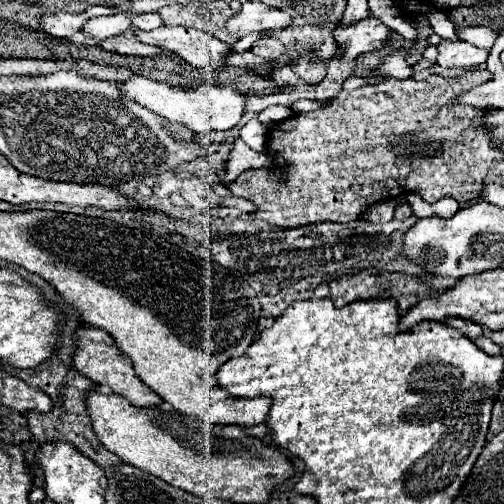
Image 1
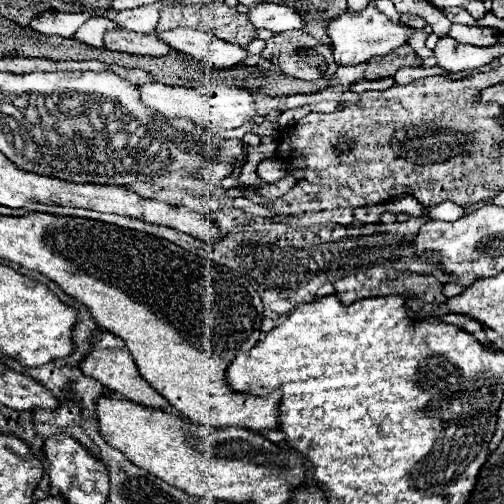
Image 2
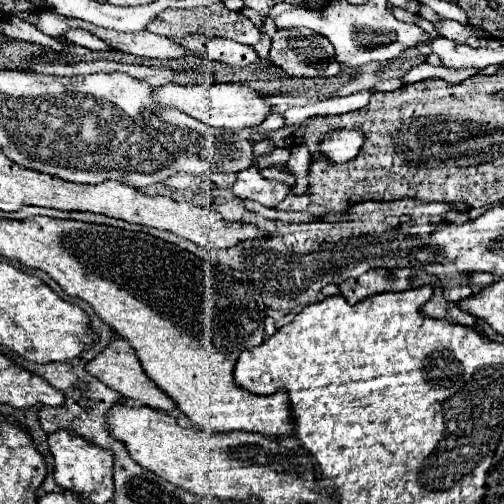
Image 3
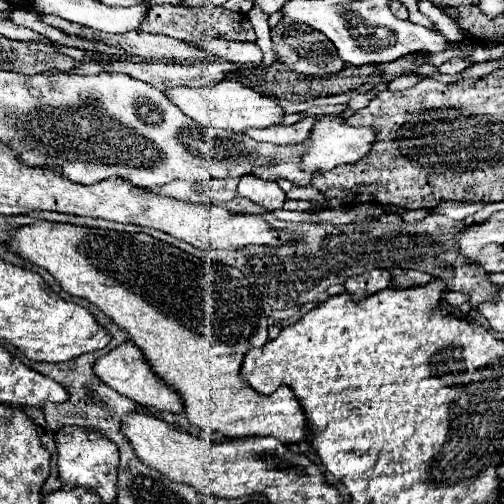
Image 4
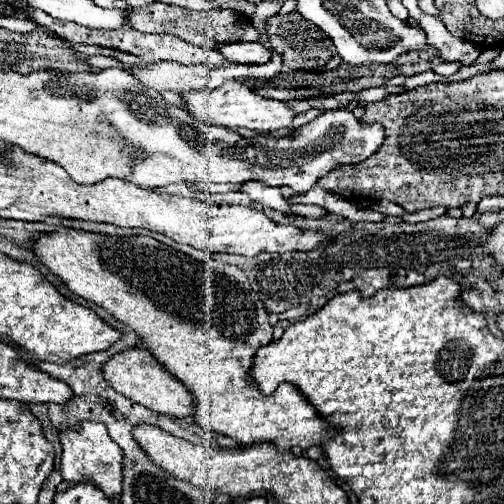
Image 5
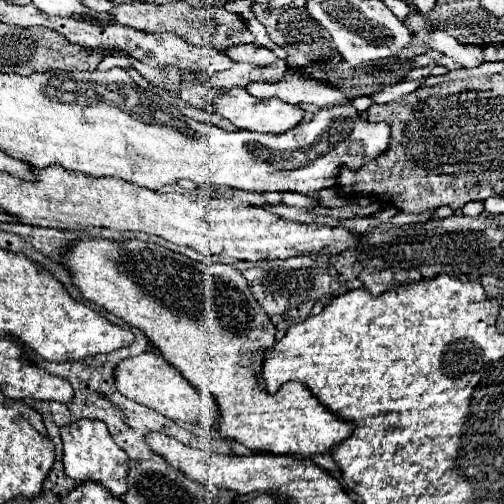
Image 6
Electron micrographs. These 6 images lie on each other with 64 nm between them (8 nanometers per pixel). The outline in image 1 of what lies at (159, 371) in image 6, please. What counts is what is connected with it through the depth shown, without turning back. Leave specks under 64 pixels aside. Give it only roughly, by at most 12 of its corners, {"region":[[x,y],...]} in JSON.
{"region":[[80,326],[72,364],[134,406],[162,402],[108,332]]}

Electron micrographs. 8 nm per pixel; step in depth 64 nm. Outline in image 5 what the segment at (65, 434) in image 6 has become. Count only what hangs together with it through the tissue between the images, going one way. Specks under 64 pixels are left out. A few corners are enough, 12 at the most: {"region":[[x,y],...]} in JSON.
{"region":[[98,422],[60,430],[66,482],[122,492],[122,450]]}

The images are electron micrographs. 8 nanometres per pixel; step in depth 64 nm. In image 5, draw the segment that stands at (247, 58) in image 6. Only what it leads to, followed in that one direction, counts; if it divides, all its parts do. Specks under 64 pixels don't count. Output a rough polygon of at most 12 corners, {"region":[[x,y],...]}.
{"region":[[258,42],[220,44],[228,62],[264,64],[270,52]]}

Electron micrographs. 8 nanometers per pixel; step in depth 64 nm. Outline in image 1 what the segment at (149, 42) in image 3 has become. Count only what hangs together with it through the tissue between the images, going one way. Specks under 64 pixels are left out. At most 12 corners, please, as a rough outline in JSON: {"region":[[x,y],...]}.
{"region":[[132,30],[108,38],[102,48],[124,56],[156,56],[162,50],[140,44]]}

